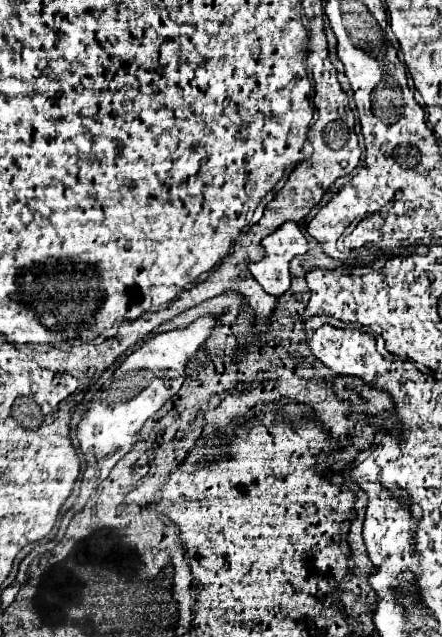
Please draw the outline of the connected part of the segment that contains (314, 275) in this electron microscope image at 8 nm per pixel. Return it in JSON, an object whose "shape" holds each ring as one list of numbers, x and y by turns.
{"shape":[[313,269,307,273,305,279,311,293,321,293,323,287,327,287,327,269]]}

